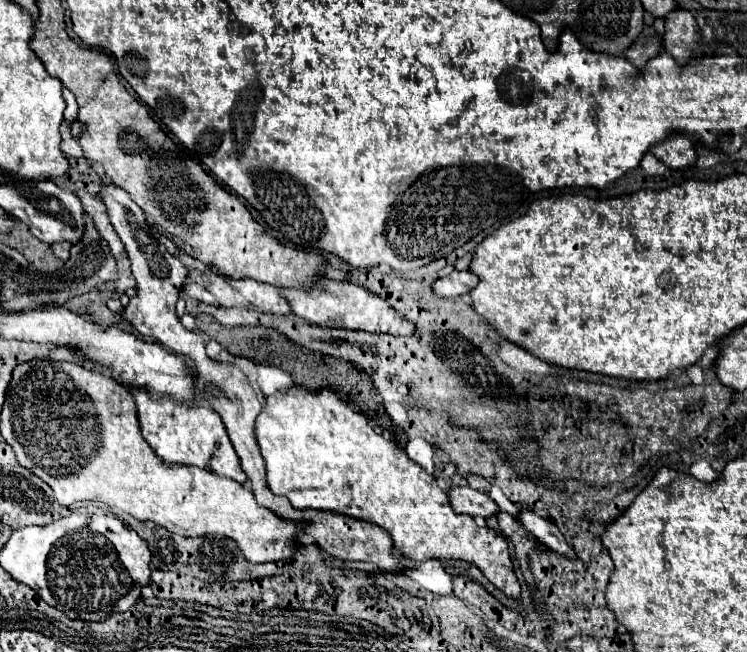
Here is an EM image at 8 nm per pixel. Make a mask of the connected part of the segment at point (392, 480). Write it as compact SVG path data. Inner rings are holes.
M294 386L288 394L266 396L266 408L260 412L256 422L256 438L266 462L270 490L286 496L294 508L330 510L356 520L372 522L392 536L394 548L404 558L414 562L436 558L440 562L456 560L476 564L498 590L514 600L520 600L520 584L512 570L506 538L492 528L480 528L472 516L456 514L450 508L448 494L436 484L436 478L410 460L402 448L378 436L366 422L364 414L352 414L352 408L338 398L336 392L322 390L314 396L308 390Z

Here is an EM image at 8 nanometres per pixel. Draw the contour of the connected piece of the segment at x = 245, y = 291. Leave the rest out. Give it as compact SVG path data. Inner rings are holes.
M226 278L236 292L240 292L246 300L250 300L256 308L272 314L290 314L288 300L280 296L280 290L268 284L258 284L256 280L230 280Z

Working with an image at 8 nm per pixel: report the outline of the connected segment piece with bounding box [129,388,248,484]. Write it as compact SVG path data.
M130 388L129 392L133 395L136 406L138 406L142 436L146 438L146 442L152 446L152 450L164 462L198 466L198 468L204 468L212 474L228 476L240 484L244 484L248 480L218 412L214 412L206 404L204 406L184 406L184 404L160 400L144 388L133 392Z

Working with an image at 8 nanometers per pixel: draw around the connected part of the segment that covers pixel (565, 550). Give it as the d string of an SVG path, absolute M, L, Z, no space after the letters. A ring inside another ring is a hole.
M520 508L520 522L522 522L524 530L528 530L532 534L532 538L536 538L546 548L550 548L550 550L554 550L566 558L576 558L574 548L566 544L562 532L556 528L554 522L548 522L526 508Z

